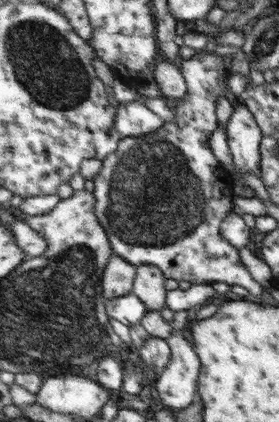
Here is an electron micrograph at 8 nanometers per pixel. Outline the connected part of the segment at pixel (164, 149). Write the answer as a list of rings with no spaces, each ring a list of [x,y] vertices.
[[[212,51],[212,53],[197,52],[190,59],[180,61],[182,68],[182,73],[184,74],[186,81],[188,82],[188,94],[183,99],[175,100],[172,103],[174,109],[175,118],[169,122],[166,121],[164,127],[161,127],[156,133],[144,134],[141,137],[125,137],[119,141],[118,149],[112,152],[104,161],[103,168],[99,175],[94,178],[94,194],[97,199],[96,213],[100,218],[101,224],[108,231],[110,241],[112,242],[112,249],[115,254],[119,255],[123,259],[127,260],[129,263],[134,265],[153,265],[157,266],[167,278],[173,278],[177,280],[186,280],[187,282],[195,284],[213,284],[213,283],[226,283],[231,286],[237,284],[237,286],[245,286],[251,294],[257,294],[261,296],[263,294],[263,288],[257,280],[253,280],[251,272],[245,268],[245,264],[241,262],[240,250],[234,247],[222,233],[221,227],[228,217],[228,214],[233,210],[233,198],[235,194],[236,184],[234,183],[234,178],[231,177],[229,172],[221,167],[221,162],[215,158],[211,146],[209,146],[209,136],[217,130],[219,122],[217,122],[217,98],[223,96],[223,90],[219,86],[219,78],[223,78],[225,73],[229,73],[229,65],[225,66],[223,61],[223,56],[217,55]]]

